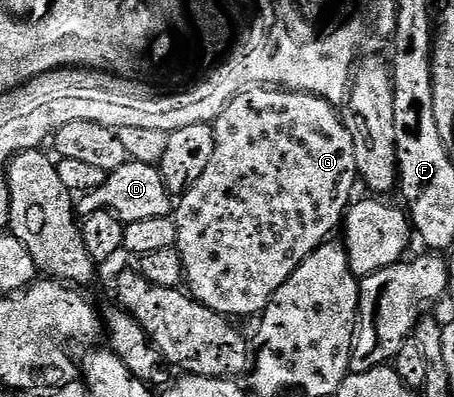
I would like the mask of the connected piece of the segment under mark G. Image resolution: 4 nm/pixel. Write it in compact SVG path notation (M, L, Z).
M252 86L252 87L247 87L247 88L245 88L245 89L244 89L244 90L243 90L243 91L240 91L240 92L238 92L238 93L237 93L237 95L236 95L236 96L234 96L234 98L232 98L232 99L231 99L231 100L230 100L230 101L229 101L229 103L228 103L228 104L226 104L226 106L225 106L225 108L224 108L224 109L222 109L222 113L221 113L221 115L220 115L220 116L219 116L219 117L218 117L218 118L216 118L216 119L215 119L215 122L214 122L214 126L213 126L213 133L214 133L214 153L213 153L213 154L211 154L211 158L210 158L210 163L209 163L209 164L208 164L208 165L207 165L207 166L206 166L206 171L205 171L205 172L204 172L204 173L202 173L202 177L199 177L199 178L198 178L198 179L197 179L197 181L196 181L196 183L195 183L195 184L193 184L193 186L192 186L192 187L191 187L191 188L189 188L189 189L188 189L188 190L187 190L187 191L185 191L185 192L184 192L184 193L183 193L183 194L181 194L181 195L180 195L180 196L179 196L179 199L178 199L178 206L177 206L177 207L176 207L176 208L175 208L175 211L174 211L174 218L175 218L175 220L176 220L176 228L177 228L177 229L178 229L178 237L177 237L177 238L176 238L176 246L175 246L175 248L176 248L176 250L177 250L177 251L179 251L179 252L180 252L180 260L181 260L181 261L182 261L182 265L183 265L183 266L184 266L184 279L185 279L185 280L186 280L186 287L187 287L187 290L188 290L188 291L189 291L189 292L190 292L190 294L191 294L191 296L192 296L192 298L193 298L193 299L197 299L197 300L198 300L198 301L199 301L199 303L201 303L201 304L202 304L202 305L206 305L206 309L214 309L214 313L218 313L218 314L219 314L219 315L222 315L222 316L225 316L225 317L237 317L237 316L236 316L236 315L253 315L253 317L256 317L256 316L259 316L259 315L260 315L260 314L261 314L261 313L262 313L262 312L264 312L264 310L265 310L265 309L266 309L266 308L267 308L267 307L268 307L268 302L270 302L270 300L272 300L272 298L273 298L273 297L274 297L274 293L278 293L278 289L282 289L282 285L286 285L286 281L287 281L287 280L288 280L288 278L290 278L290 277L291 277L291 276L292 276L292 274L293 274L293 273L294 273L294 269L298 269L298 265L302 265L302 261L306 261L306 257L310 257L310 253L314 253L314 249L318 249L318 248L319 248L319 247L320 247L320 246L321 246L321 245L323 245L323 243L325 243L325 241L326 241L326 240L327 240L327 239L328 239L328 238L329 238L329 236L331 236L331 235L328 235L328 234L330 234L330 233L331 233L331 231L332 231L332 230L334 230L334 229L335 229L335 227L336 227L336 230L337 230L337 228L339 228L339 227L340 227L340 226L341 226L341 224L343 224L343 222L344 222L344 216L345 216L345 214L346 214L346 212L347 212L347 210L348 210L348 208L349 208L349 206L350 206L350 204L351 204L351 203L352 203L352 202L353 202L353 199L354 199L354 194L353 194L353 195L352 195L352 190L354 190L354 189L355 189L355 187L356 187L356 183L357 183L357 187L358 187L358 176L357 176L357 173L356 173L356 162L355 162L355 161L354 161L354 140L352 140L352 139L351 139L351 137L350 137L350 133L346 133L346 125L345 125L345 124L344 124L344 120L343 120L343 118L342 118L342 115L341 115L341 112L340 112L340 111L339 111L339 110L337 110L337 108L336 108L336 107L335 107L335 106L333 106L333 104L331 104L331 103L327 103L327 102L326 102L326 100L325 100L325 99L324 99L324 98L323 98L323 97L321 97L321 96L320 96L320 95L309 95L309 94L308 94L308 92L307 92L307 91L290 91L290 90L285 90L285 89L277 89L277 88L276 88L276 87L275 87L275 86Z

